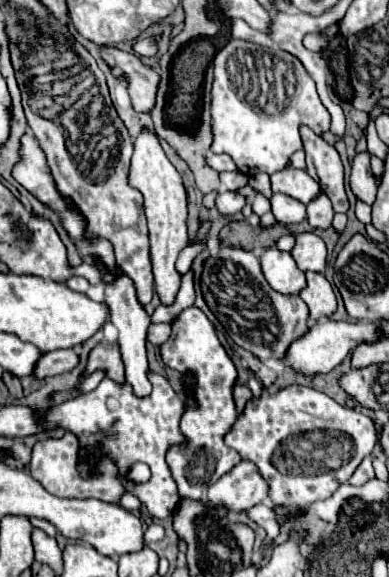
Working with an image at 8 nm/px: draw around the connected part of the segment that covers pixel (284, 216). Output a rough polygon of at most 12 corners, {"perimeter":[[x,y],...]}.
{"perimeter":[[286,194],[272,196],[280,224],[306,220],[306,206]]}

